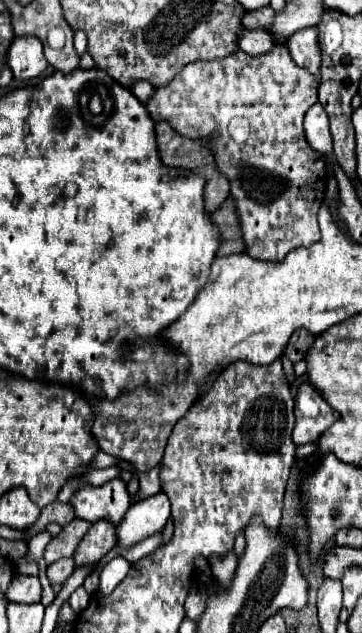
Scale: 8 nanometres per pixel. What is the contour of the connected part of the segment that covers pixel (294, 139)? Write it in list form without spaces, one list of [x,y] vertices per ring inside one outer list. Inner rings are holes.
[[[275,45],[265,55],[235,51],[223,59],[187,63],[183,71],[165,87],[157,87],[145,103],[155,121],[167,121],[179,135],[185,135],[187,139],[211,141],[209,149],[215,157],[215,165],[231,183],[231,197],[235,201],[235,211],[243,231],[245,253],[253,259],[279,263],[289,251],[297,247],[311,247],[321,239],[317,211],[325,199],[325,183],[329,173],[323,155],[307,145],[303,131],[303,117],[307,109],[317,103],[317,87],[319,75],[297,67],[289,57],[287,47]],[[233,117],[245,117],[251,123],[251,133],[245,143],[235,143],[229,137],[227,125]]]

